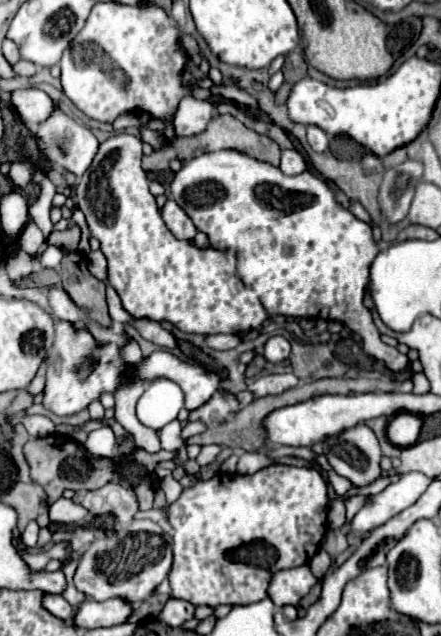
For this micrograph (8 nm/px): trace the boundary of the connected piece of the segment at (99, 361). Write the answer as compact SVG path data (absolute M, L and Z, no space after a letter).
M58 321L56 341L48 355L48 373L44 387L44 407L56 415L74 415L88 407L90 401L98 399L102 391L114 393L122 379L124 363L116 345L98 347L88 331L74 331L70 323Z

